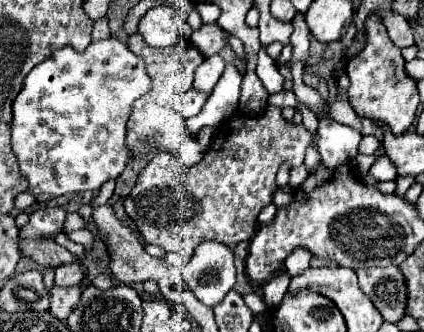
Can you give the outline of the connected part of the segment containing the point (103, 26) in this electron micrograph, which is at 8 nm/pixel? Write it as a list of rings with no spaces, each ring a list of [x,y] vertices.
[[[100,18],[94,22],[94,32],[92,32],[92,38],[94,40],[100,40],[100,38],[106,38],[110,34],[110,28],[108,28],[108,18]]]

